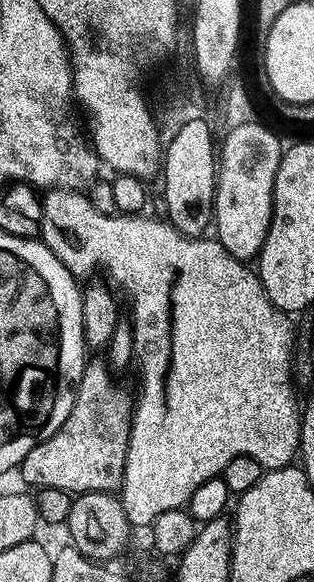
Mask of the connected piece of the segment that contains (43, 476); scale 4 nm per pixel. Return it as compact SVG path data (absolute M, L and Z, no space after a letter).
M90 359L86 363L81 381L77 384L77 391L73 398L71 414L51 434L51 438L42 440L21 459L19 473L29 484L34 484L34 489L58 488L74 494L82 492L111 492L116 493L123 482L125 463L127 462L127 450L129 449L129 435L133 425L133 410L135 400L129 396L113 381L109 368L101 360Z

